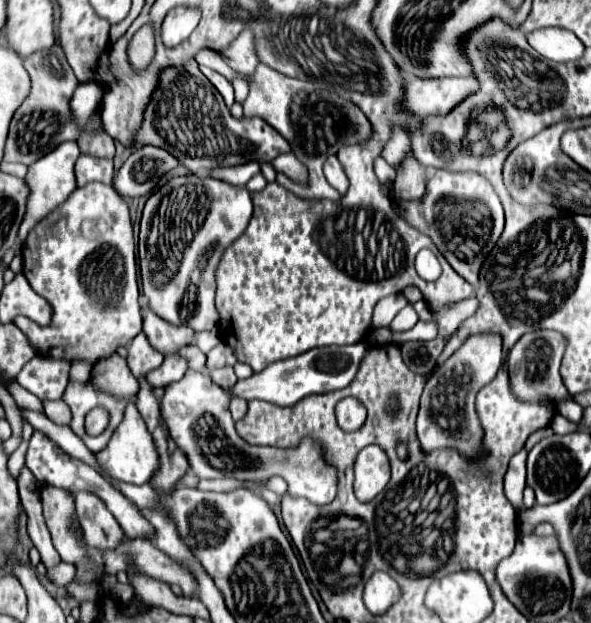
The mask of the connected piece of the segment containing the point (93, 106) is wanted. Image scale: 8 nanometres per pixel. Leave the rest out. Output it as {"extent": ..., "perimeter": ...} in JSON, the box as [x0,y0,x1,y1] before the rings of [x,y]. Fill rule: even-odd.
{"extent":[71,82,103,124],"perimeter":[[[95,82],[79,84],[79,88],[71,98],[71,110],[75,112],[75,118],[79,124],[85,124],[87,116],[99,108],[101,98],[103,98],[103,88],[99,84]]]}

